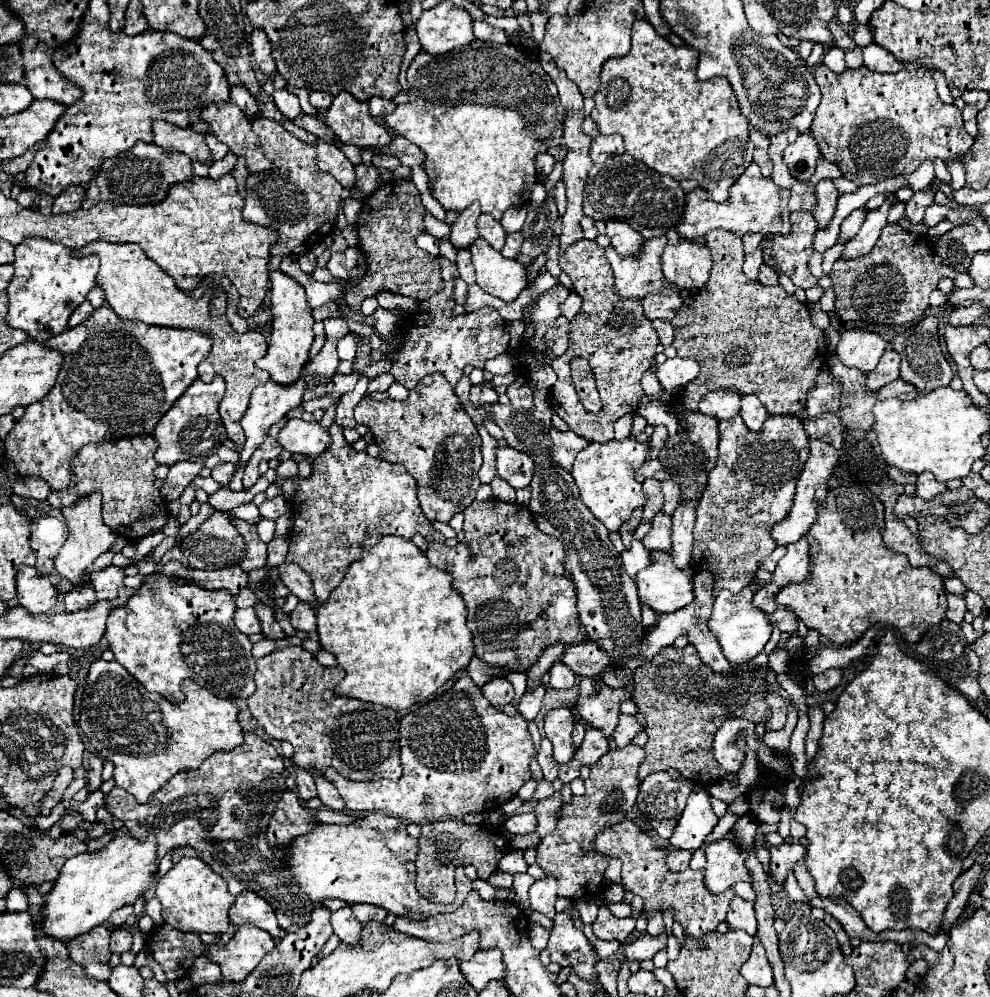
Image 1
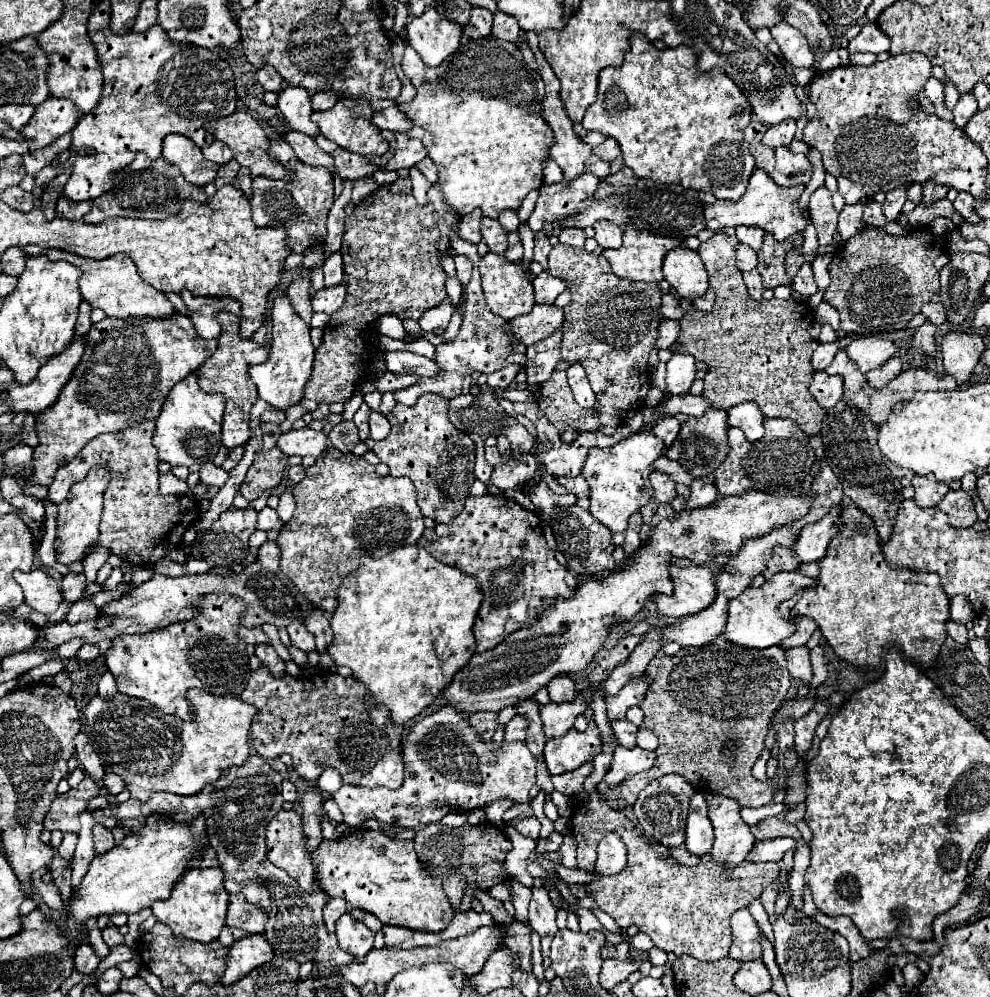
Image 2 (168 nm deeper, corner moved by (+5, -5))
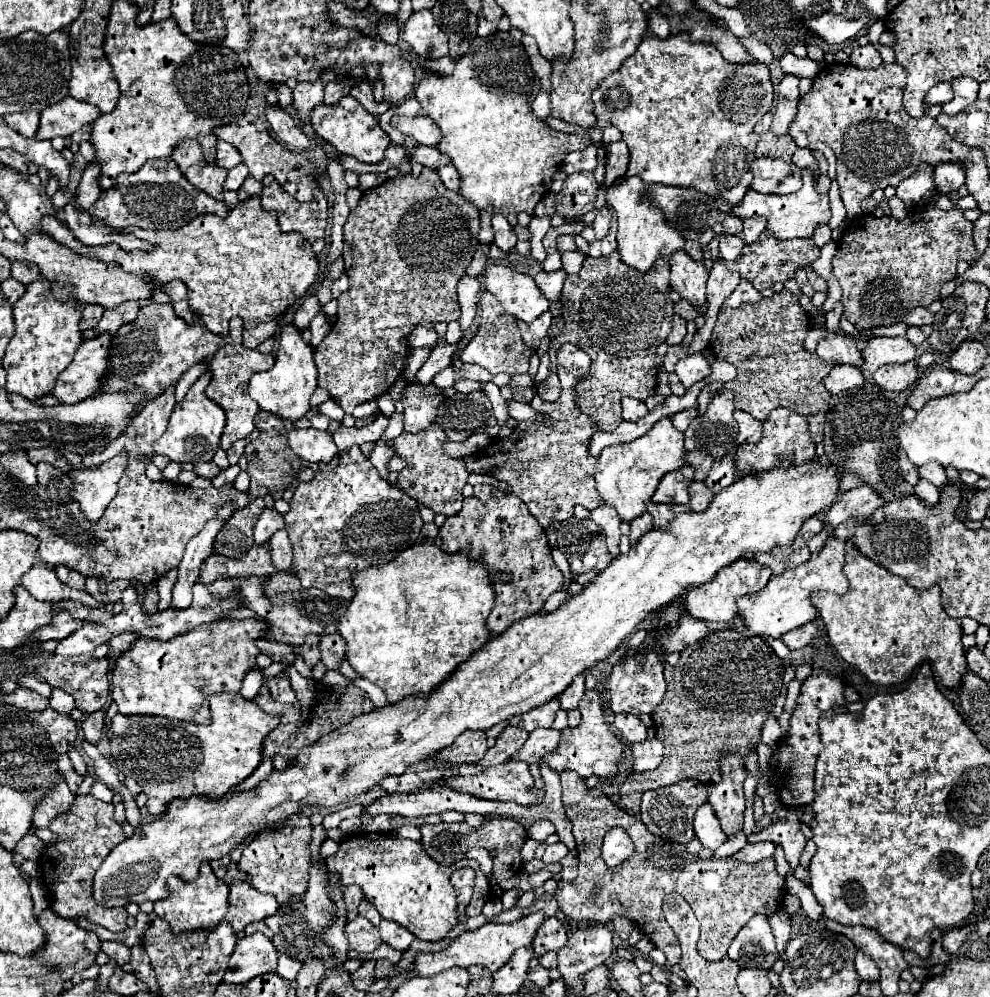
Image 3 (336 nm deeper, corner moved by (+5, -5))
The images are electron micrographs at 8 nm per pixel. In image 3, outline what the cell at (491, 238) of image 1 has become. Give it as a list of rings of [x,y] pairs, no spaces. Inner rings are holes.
[[[493,215],[493,233],[495,233],[495,245],[501,249],[501,251],[511,251],[513,247],[515,247],[515,241],[517,241],[517,237],[515,237],[515,233],[513,233],[513,229],[511,229],[511,225],[507,223],[507,219],[503,217],[503,215]]]

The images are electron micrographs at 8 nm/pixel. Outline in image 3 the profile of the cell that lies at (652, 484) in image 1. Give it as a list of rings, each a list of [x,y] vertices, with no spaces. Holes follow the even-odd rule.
[[[689,465],[673,471],[673,473],[665,473],[665,477],[661,477],[659,487],[655,491],[655,495],[651,497],[653,503],[687,503],[689,501],[689,493],[687,493],[687,485],[693,481],[693,469],[689,469]]]

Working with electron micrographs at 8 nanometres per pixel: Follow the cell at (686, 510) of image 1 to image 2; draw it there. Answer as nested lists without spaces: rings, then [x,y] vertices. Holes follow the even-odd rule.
[[[701,477],[695,479],[691,485],[691,497],[687,501],[687,509],[697,509],[697,507],[707,507],[719,499],[719,491],[715,487],[713,477]]]

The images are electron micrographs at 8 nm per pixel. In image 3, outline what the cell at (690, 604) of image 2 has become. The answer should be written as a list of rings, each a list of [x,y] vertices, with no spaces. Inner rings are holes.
[[[737,559],[733,565],[723,567],[717,577],[711,583],[705,583],[697,589],[691,589],[687,593],[687,597],[681,601],[683,609],[697,619],[707,619],[707,621],[729,621],[737,615],[737,605],[735,599],[745,595],[745,593],[755,593],[761,587],[767,585],[771,577],[771,569],[765,565],[759,565],[757,561],[749,561],[749,559]]]

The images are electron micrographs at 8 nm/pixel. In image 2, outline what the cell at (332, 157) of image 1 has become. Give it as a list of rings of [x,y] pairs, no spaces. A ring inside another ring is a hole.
[[[285,129],[283,139],[293,147],[295,155],[297,155],[301,161],[305,161],[307,165],[313,165],[313,167],[323,165],[323,167],[329,167],[329,169],[333,171],[333,159],[331,159],[325,151],[321,151],[321,149],[317,147],[317,143],[315,143],[313,137],[309,137],[309,135],[305,135],[305,133],[299,133],[299,131]]]

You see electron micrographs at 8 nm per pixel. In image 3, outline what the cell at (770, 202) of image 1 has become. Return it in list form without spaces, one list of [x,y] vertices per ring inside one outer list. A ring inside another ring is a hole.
[[[803,169],[803,187],[797,193],[789,195],[773,195],[773,193],[759,193],[755,189],[749,189],[743,197],[743,201],[735,207],[735,215],[741,219],[763,215],[767,217],[767,229],[775,233],[777,239],[795,239],[795,237],[811,237],[815,227],[821,223],[827,223],[831,219],[829,211],[829,199],[827,195],[819,195],[813,185],[813,173],[809,169]]]

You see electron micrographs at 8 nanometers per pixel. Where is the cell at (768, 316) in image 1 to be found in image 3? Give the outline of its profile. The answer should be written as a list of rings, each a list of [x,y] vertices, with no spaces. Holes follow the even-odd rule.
[[[783,289],[759,303],[743,303],[735,309],[721,307],[709,343],[715,357],[725,359],[739,369],[737,379],[725,383],[717,393],[733,391],[735,408],[751,413],[761,421],[777,407],[791,407],[801,415],[811,415],[811,437],[815,443],[821,443],[825,413],[829,411],[831,401],[821,379],[833,369],[833,365],[821,361],[815,353],[809,353],[803,347],[809,327],[809,315],[799,305],[799,299]]]

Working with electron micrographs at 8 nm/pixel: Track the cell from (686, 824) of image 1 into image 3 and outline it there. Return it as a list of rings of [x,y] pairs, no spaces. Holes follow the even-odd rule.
[[[701,805],[695,813],[695,819],[693,819],[693,825],[695,825],[695,837],[701,841],[703,847],[715,851],[719,845],[723,845],[727,841],[725,833],[721,831],[721,825],[711,809],[711,805]]]

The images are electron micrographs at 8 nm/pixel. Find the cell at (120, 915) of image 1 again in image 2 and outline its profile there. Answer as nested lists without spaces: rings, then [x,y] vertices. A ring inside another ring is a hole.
[[[107,927],[107,929],[103,929],[103,941],[109,947],[115,947],[115,945],[121,945],[123,943],[123,935],[119,933],[117,927]]]

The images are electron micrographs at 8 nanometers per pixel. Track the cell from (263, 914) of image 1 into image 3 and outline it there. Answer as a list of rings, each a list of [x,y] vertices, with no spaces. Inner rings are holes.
[[[235,881],[229,885],[229,911],[225,919],[235,931],[243,931],[247,925],[261,921],[267,915],[273,915],[279,909],[275,897],[259,893],[253,885]]]

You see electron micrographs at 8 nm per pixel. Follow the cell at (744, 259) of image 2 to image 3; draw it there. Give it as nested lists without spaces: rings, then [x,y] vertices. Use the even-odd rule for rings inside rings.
[[[719,235],[719,251],[721,251],[721,259],[723,261],[739,261],[741,257],[741,249],[745,247],[745,243],[735,237],[735,235]]]

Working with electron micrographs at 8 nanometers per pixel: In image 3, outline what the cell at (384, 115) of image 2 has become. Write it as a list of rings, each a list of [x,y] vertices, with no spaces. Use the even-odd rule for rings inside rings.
[[[417,115],[417,117],[393,117],[391,125],[395,129],[399,129],[403,135],[409,135],[417,143],[423,143],[423,145],[437,145],[439,139],[441,139],[439,127],[429,117],[423,117],[423,115]]]

